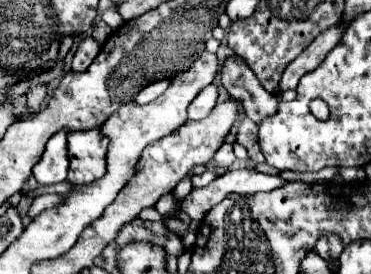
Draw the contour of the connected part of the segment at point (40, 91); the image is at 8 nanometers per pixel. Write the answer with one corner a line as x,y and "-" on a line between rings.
44,83
42,85
30,85
26,95
28,95
28,105
26,105
26,111
20,115
20,119
24,119
26,115
32,115
34,111
40,111
40,103
46,95
46,85

